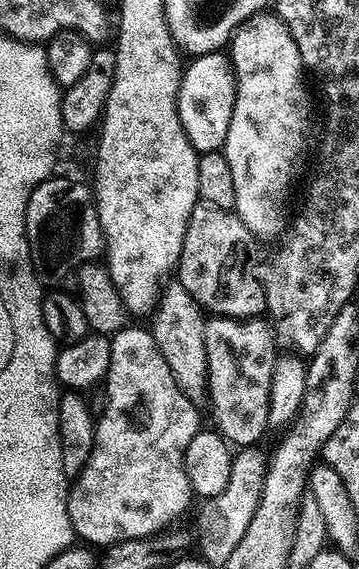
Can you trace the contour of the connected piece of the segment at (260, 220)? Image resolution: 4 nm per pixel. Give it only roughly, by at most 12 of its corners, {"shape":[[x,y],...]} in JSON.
{"shape":[[277,17],[231,37],[221,150],[235,214],[282,236],[307,147],[301,53]]}

